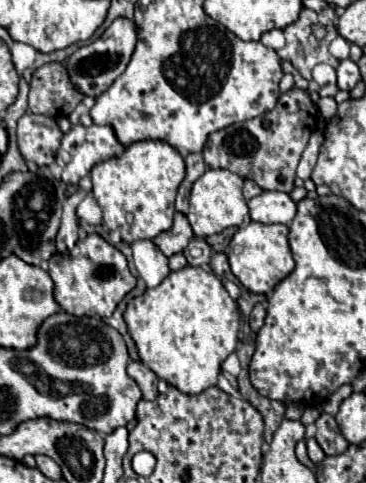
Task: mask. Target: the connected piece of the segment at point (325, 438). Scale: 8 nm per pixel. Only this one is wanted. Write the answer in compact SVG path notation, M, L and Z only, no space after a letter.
M321 414L315 422L315 440L317 444L321 446L321 450L327 454L327 456L335 456L339 452L345 452L349 442L343 438L343 434L339 432L339 426L335 422L335 418L331 414Z

